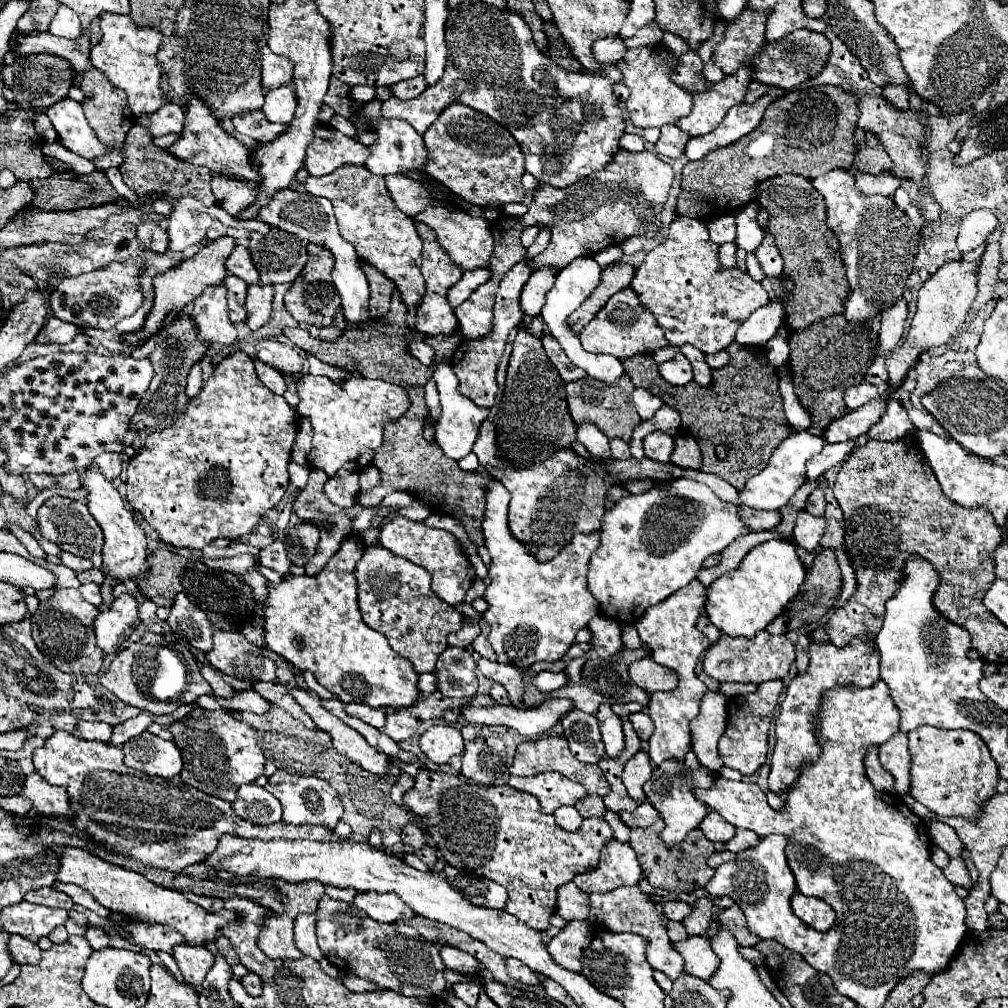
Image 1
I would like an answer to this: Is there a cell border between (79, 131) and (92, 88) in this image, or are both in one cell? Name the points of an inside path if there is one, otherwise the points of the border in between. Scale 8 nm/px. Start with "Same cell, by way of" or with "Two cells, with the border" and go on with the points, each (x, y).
Two cells, with the border (81, 104), (91, 129), (97, 135), (97, 139), (101, 141), (102, 146), (105, 146), (105, 153), (101, 157), (95, 157), (91, 160)

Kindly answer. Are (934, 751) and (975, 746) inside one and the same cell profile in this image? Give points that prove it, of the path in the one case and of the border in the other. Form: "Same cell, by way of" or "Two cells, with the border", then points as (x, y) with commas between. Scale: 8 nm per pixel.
Same cell, by way of (951, 752)

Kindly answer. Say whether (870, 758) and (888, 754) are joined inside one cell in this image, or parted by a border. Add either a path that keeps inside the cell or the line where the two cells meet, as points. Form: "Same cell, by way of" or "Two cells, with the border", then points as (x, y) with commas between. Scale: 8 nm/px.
Two cells, with the border (878, 746), (878, 758), (881, 765), (895, 778), (895, 784), (891, 792)

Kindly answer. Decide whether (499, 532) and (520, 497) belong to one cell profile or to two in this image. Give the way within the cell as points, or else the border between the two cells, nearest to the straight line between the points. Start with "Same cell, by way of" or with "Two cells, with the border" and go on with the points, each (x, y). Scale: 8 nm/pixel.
Two cells, with the border (496, 480), (500, 481), (510, 493), (507, 523), (510, 534), (518, 542), (524, 543), (528, 547), (528, 552), (537, 561), (545, 562)

